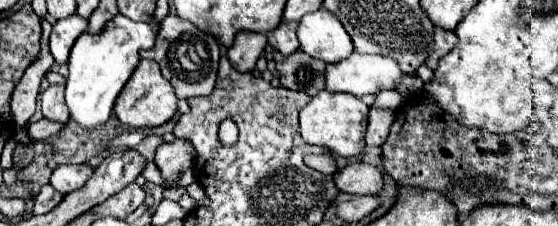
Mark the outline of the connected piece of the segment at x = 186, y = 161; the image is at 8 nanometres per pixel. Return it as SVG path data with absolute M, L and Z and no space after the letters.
M188 139L162 143L156 151L156 165L168 181L174 181L182 171L190 169L196 159L196 149Z

